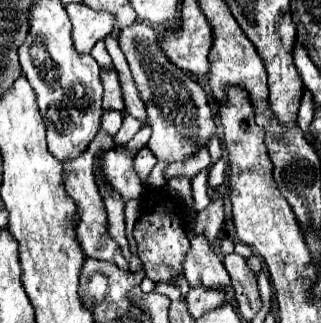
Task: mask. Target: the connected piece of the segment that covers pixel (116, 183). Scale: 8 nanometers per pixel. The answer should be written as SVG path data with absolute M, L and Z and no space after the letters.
M148 124L140 128L140 132L124 146L114 146L112 150L100 154L100 174L104 178L104 186L110 188L114 194L118 194L124 202L130 202L134 198L140 198L144 194L144 184L140 184L130 154L136 154L140 148L146 146L150 138Z

